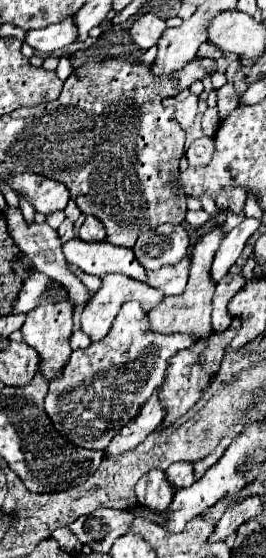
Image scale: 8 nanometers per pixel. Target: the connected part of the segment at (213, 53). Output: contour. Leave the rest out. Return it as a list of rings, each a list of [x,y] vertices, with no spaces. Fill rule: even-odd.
[[[203,43],[201,47],[199,47],[199,51],[197,51],[197,57],[209,57],[209,59],[219,59],[219,57],[223,57],[223,51],[221,49],[217,49],[215,45],[211,45],[211,43]]]

